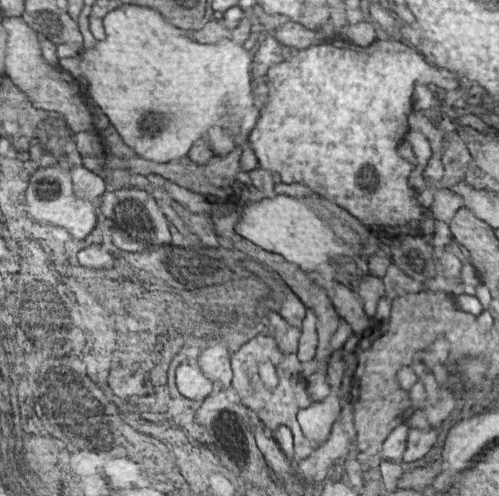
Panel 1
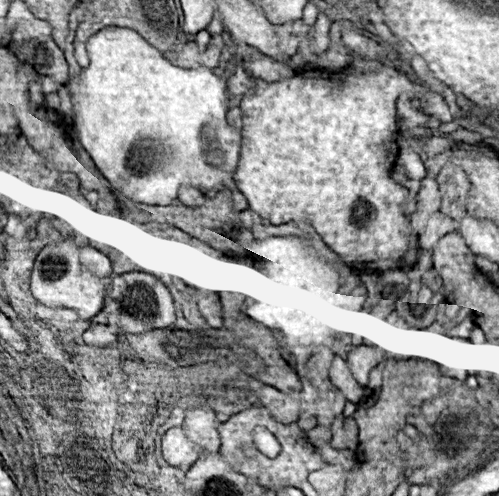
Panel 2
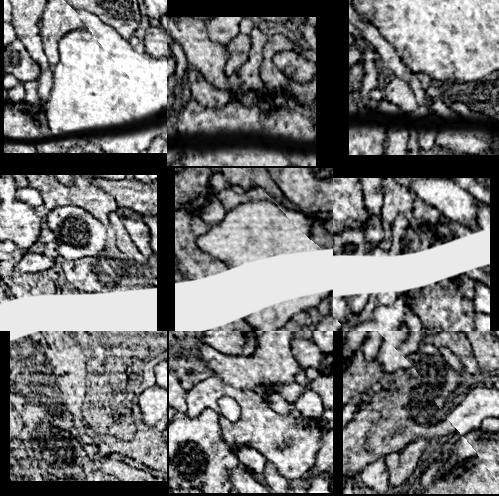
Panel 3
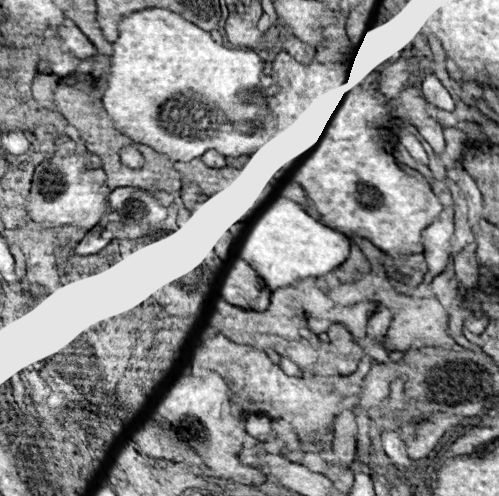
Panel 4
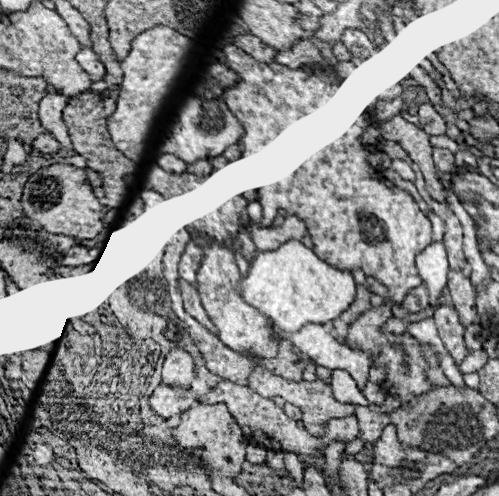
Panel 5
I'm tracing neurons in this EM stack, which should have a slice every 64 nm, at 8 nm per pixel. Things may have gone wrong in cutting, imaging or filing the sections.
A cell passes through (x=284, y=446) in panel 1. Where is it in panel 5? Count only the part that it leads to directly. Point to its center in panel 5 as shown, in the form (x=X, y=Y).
(x=255, y=454)

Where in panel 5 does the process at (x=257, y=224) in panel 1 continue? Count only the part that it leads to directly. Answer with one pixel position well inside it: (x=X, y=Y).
(x=295, y=287)

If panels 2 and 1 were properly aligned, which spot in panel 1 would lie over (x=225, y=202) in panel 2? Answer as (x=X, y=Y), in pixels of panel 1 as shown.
(x=235, y=162)

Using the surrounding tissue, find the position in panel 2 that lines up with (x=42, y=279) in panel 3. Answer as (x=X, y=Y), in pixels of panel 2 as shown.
(x=107, y=348)

